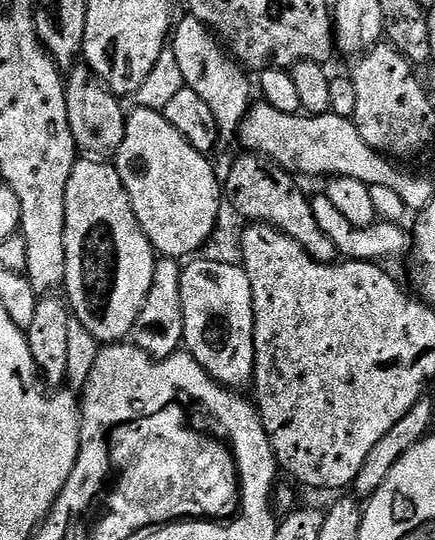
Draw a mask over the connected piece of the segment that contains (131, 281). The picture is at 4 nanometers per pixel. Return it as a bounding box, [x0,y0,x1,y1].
[63,158,158,342]

